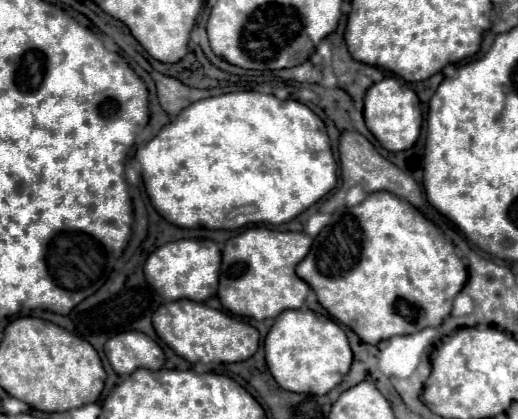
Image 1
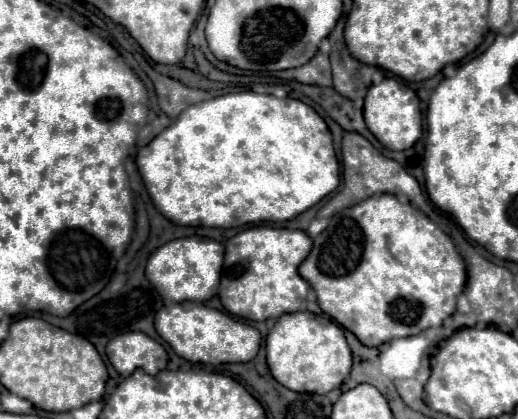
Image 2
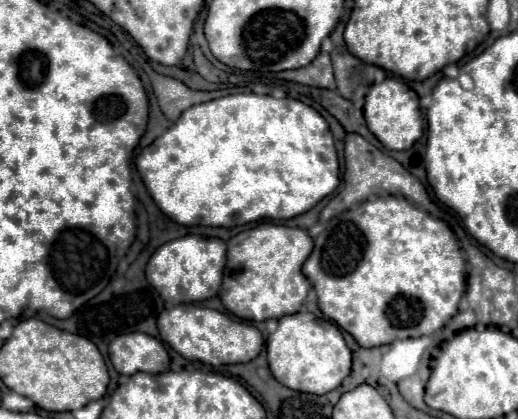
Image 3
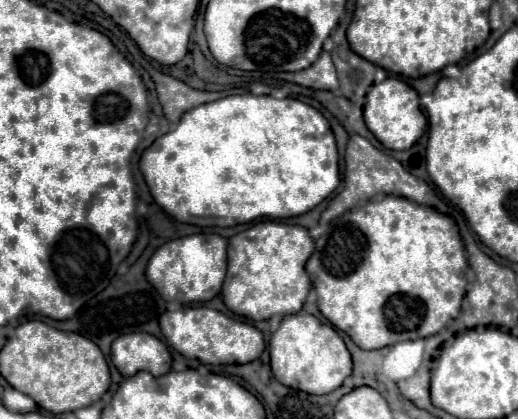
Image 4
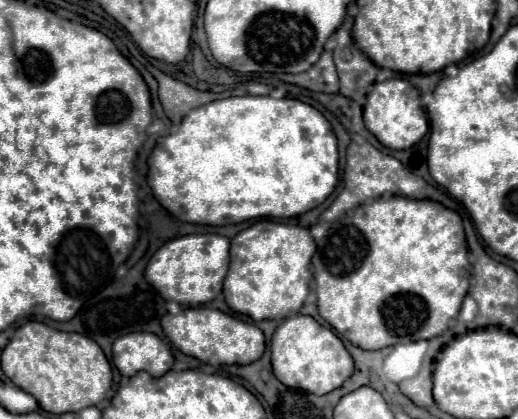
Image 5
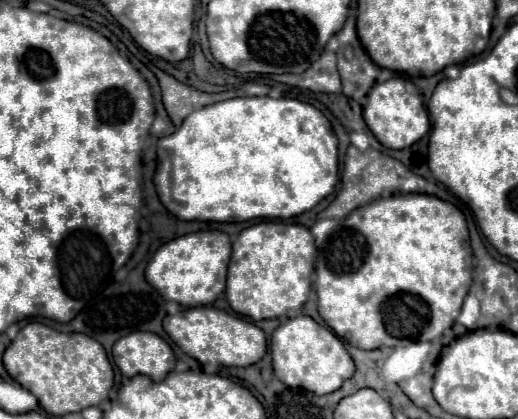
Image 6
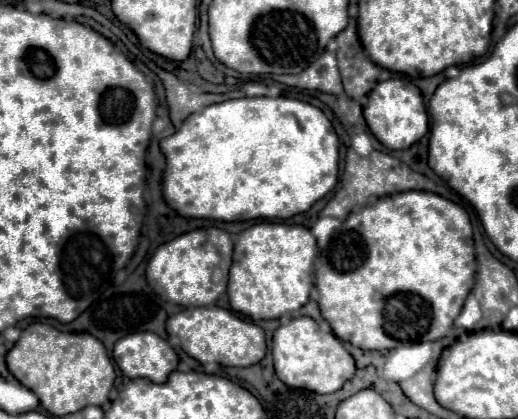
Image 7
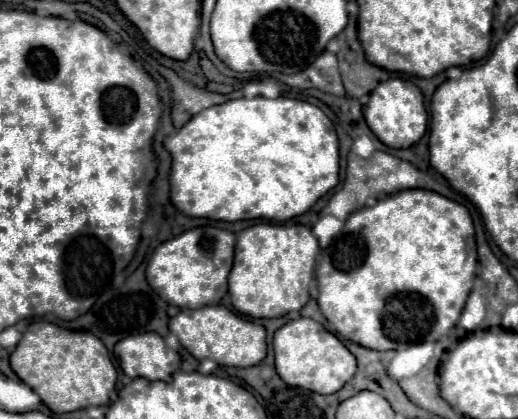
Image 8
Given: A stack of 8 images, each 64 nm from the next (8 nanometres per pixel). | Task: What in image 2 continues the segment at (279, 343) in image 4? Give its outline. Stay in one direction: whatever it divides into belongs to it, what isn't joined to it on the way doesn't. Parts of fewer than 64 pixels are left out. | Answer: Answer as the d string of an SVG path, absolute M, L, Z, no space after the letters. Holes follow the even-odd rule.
M304 310L284 314L276 320L274 328L266 336L266 360L272 376L288 390L328 394L350 374L352 352L342 328L332 318Z

